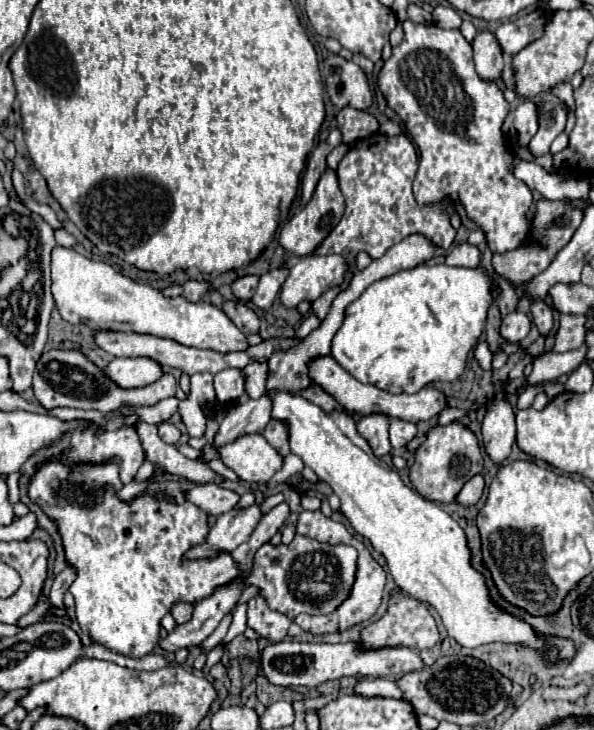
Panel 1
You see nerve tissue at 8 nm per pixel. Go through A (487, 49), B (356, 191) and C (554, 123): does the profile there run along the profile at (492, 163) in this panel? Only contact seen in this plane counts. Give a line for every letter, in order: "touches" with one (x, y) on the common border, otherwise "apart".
A: touches (475, 70)
B: touches (416, 173)
C: apart

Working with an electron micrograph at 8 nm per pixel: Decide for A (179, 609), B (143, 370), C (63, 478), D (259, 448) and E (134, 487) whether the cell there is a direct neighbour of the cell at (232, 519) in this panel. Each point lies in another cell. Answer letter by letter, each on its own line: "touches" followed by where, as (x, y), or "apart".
A: apart
B: apart
C: touches (200, 543)
D: apart
E: apart

